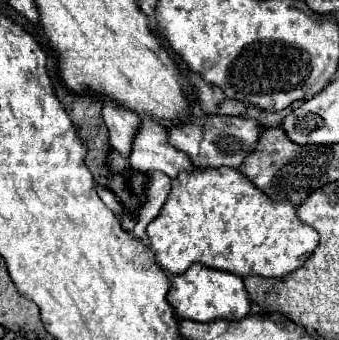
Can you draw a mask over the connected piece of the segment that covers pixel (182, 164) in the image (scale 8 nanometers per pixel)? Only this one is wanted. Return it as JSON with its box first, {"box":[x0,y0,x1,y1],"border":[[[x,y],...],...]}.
{"box":[131,118,195,180],"border":[[[143,118],[141,132],[133,142],[131,166],[139,172],[163,172],[171,180],[179,172],[193,172],[195,166],[181,150],[167,140],[167,128],[157,120]]]}

